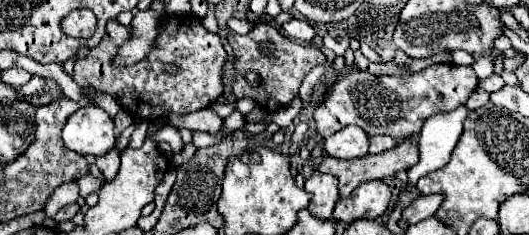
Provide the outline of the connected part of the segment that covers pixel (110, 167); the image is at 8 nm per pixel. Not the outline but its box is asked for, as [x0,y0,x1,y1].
[96,149,120,181]

